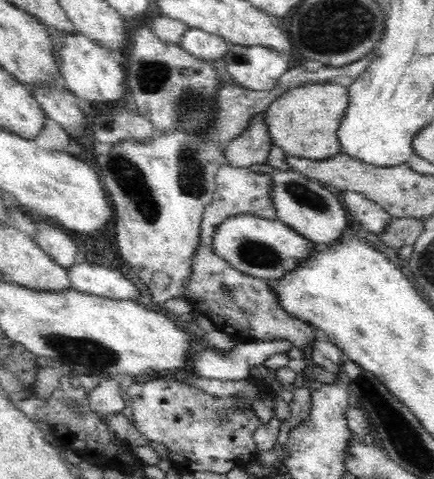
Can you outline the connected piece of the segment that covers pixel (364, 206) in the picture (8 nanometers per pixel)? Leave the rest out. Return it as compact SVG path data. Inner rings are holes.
M345 191L343 207L349 217L354 216L366 229L376 234L381 233L392 218L379 204L358 192Z

